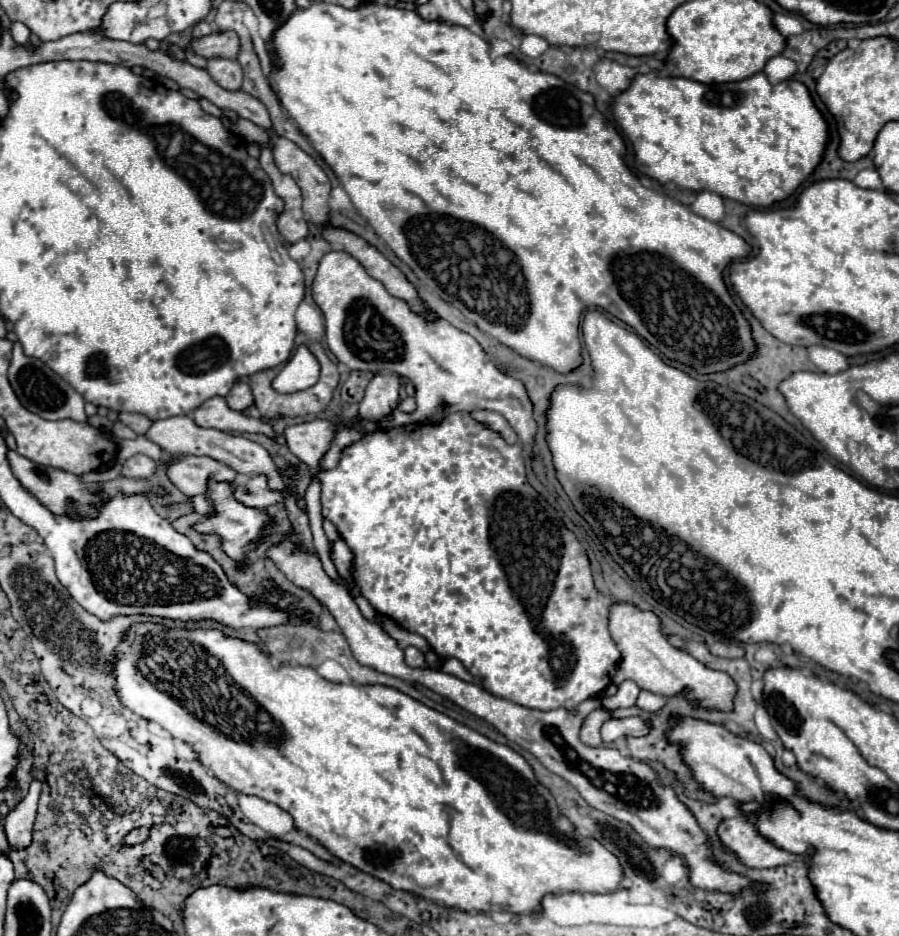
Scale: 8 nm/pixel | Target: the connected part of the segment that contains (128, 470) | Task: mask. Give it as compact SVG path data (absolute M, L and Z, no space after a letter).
M136 454L122 464L122 476L128 478L150 478L156 472L156 462L144 454Z

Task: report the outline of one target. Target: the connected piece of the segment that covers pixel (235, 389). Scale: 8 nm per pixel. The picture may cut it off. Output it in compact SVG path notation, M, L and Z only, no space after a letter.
M236 380L234 386L230 388L226 400L228 400L228 406L230 406L232 410L238 410L238 412L244 410L244 408L248 408L248 406L252 406L252 404L254 404L254 398L252 398L252 394L250 394L248 382L246 382L246 380Z

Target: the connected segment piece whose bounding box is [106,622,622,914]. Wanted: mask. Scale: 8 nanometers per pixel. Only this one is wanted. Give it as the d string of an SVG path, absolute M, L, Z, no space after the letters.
M146 622L146 624L132 624L126 632L124 632L124 640L114 648L114 658L110 662L106 662L110 666L110 674L114 676L114 690L116 690L116 696L120 698L120 702L130 708L134 714L146 718L146 720L154 720L156 724L160 724L166 732L170 732L174 738L180 738L184 740L196 754L198 754L198 760L202 762L202 766L206 766L208 770L214 772L214 776L228 784L230 788L234 788L236 792L242 792L242 794L252 794L252 796L258 796L258 798L264 798L268 802L274 802L276 806L280 806L282 810L286 810L292 818L294 818L294 826L302 832L306 832L308 836L316 838L330 854L338 856L340 860L356 866L358 870L362 872L368 872L384 882L388 882L390 886L398 888L398 890L408 890L408 892L414 892L426 900L432 900L432 902L444 902L446 906L454 906L454 908L460 908L464 912L470 912L472 908L476 912L534 912L538 910L540 906L540 900L544 894L548 892L594 892L594 894L608 894L608 892L616 892L622 884L622 868L618 866L618 858L614 858L614 854L610 854L600 842L594 842L594 838L578 838L578 834L574 834L574 826L570 826L570 820L568 818L562 818L562 814L558 814L558 806L556 806L556 800L552 798L552 794L540 784L536 782L534 778L534 772L530 770L528 762L518 754L514 752L512 748L508 746L502 746L502 744L496 744L492 740L488 740L486 736L482 736L480 732L452 720L450 716L446 714L440 714L428 706L424 706L422 702L410 698L408 694L396 690L396 688L390 688L390 686L382 686L382 684L366 684L366 686L360 686L360 684L336 684L336 682L328 682L324 680L314 668L308 668L308 666L298 666L298 668L292 668L290 664L280 664L278 668L274 668L270 664L270 658L254 644L254 642L246 642L246 640L240 640L240 638L232 638L232 636L226 636L224 632L216 630L216 628L196 628L196 630L182 630L182 628L166 628L164 624L152 624L152 622Z

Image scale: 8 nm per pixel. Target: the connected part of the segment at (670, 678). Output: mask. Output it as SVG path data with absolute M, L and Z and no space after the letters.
M616 602L608 612L608 628L610 636L622 652L622 660L618 672L614 676L614 684L620 686L624 680L634 680L640 690L648 690L652 694L662 694L666 698L684 696L692 702L694 708L702 706L708 710L730 712L736 696L736 682L720 670L706 668L686 650L680 650L668 642L668 636L662 632L662 620L650 612L640 610L630 602Z

